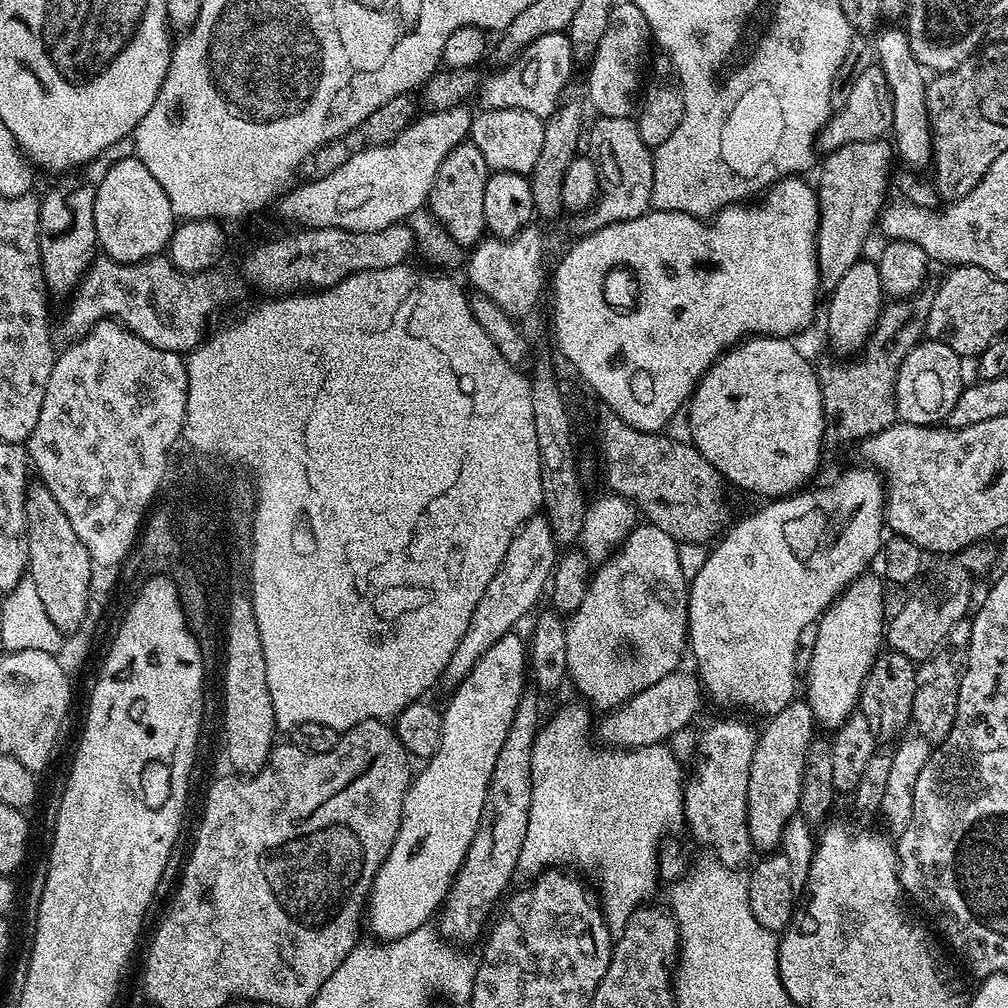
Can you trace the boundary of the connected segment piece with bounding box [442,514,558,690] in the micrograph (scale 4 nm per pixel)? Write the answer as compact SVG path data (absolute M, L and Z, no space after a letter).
M544 514L531 516L510 542L506 554L502 558L502 566L498 566L498 574L490 578L490 586L486 586L486 594L478 598L478 606L474 606L474 618L470 618L470 626L466 634L462 634L462 642L458 642L458 650L454 650L454 658L446 666L442 684L448 690L454 690L474 670L474 666L498 642L509 635L512 628L536 603L540 595L545 595L550 584L553 568L558 561L558 547L552 537L551 524Z

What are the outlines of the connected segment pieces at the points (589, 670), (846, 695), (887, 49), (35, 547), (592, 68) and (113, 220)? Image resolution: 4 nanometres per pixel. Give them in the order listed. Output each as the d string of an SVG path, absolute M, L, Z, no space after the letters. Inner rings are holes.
M647 522L637 523L632 532L629 533L627 540L609 558L601 563L599 567L591 573L591 580L586 590L586 598L582 602L582 606L578 606L576 612L571 613L566 620L566 638L568 639L569 649L576 650L580 648L580 656L569 654L566 658L566 666L568 667L567 679L572 680L572 684L585 696L585 701L592 700L591 707L604 708L603 710L611 710L620 707L636 693L646 690L646 686L654 686L654 682L658 682L658 678L666 678L666 674L677 671L681 667L680 655L685 655L686 641L688 639L688 588L686 587L686 576L684 580L684 568L680 565L680 549L677 540L672 538L670 534L666 534L663 530L658 530L658 526ZM629 644L632 652L636 655L636 664L627 664L624 656L620 653L620 648L624 648Z
M865 574L848 585L832 605L825 610L815 625L816 641L812 644L812 657L808 660L808 693L806 699L814 714L817 725L822 729L835 730L846 722L851 712L857 711L860 702L860 691L874 666L876 657L880 655L886 644L886 612L884 616L885 581L879 575Z
M896 26L881 27L875 33L876 40L874 39L874 60L886 78L888 93L892 99L890 140L894 145L895 155L899 159L901 156L909 169L927 169L932 163L932 131L926 110L928 80L925 69L920 67L910 50L907 31L903 27L892 27Z
M29 483L26 490L26 526L28 527L28 567L27 575L38 592L46 616L62 634L76 633L76 624L84 612L84 600L92 598L94 565L82 538L74 534L70 518L62 511L62 506L54 502L54 494L45 484Z
M630 2L613 3L610 10L610 22L606 26L606 34L602 34L602 42L598 42L596 53L592 55L586 81L586 100L597 108L600 116L610 118L631 117L638 93L642 88L640 71L645 71L648 56L648 44L652 40L652 31L646 22L646 14L638 10ZM648 56L648 57L647 57ZM644 59L645 64L644 64Z
M135 155L110 166L106 178L95 185L94 226L103 255L123 264L137 264L161 255L172 240L178 218L166 198L166 190L154 179L154 174Z

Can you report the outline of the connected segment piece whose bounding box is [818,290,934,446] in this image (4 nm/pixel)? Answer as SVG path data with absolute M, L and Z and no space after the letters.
M921 290L916 293L915 296L905 296L903 298L893 299L891 302L885 303L884 307L880 309L880 317L875 326L872 327L872 333L869 334L867 342L865 342L862 351L859 353L858 358L851 364L851 359L848 358L836 358L840 360L828 360L824 365L819 365L818 375L820 377L820 389L822 390L822 406L824 407L824 442L825 445L831 446L831 444L848 444L853 442L859 442L867 438L867 436L873 436L878 434L882 430L886 430L891 424L897 423L898 417L896 414L896 379L898 378L898 370L902 366L902 362L906 358L906 354L910 354L910 350L914 350L914 346L919 344L921 340L925 339L926 333L924 327L926 326L926 318L930 318L930 306L934 302L934 291Z

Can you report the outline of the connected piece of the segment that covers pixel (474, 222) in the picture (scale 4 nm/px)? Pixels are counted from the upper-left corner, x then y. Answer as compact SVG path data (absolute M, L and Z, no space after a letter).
M470 142L454 146L454 150L442 158L442 166L438 166L438 174L434 178L426 207L458 244L475 246L485 239L482 194L486 190L489 175L490 169L486 158L482 158L482 150Z

